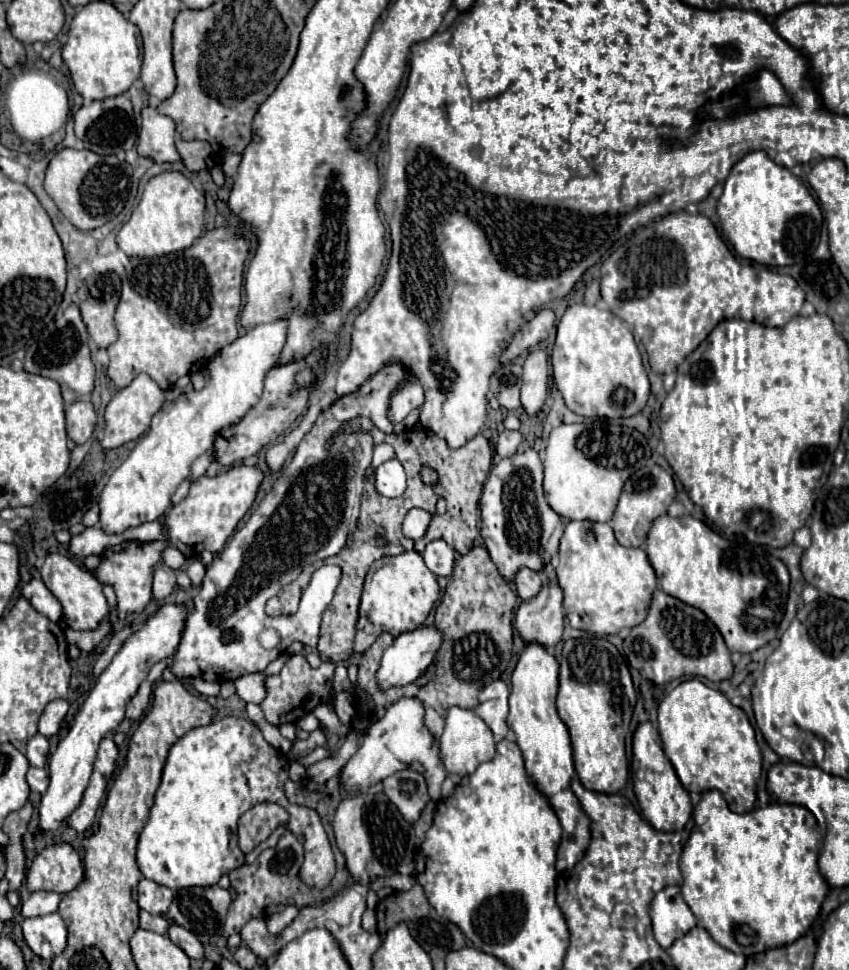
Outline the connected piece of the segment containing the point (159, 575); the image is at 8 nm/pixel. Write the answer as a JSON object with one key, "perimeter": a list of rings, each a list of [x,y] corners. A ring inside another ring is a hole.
{"perimeter":[[[160,564],[156,566],[156,572],[154,572],[154,584],[152,584],[152,594],[156,600],[164,600],[166,596],[170,596],[176,588],[176,570],[172,570],[170,566],[166,564]]]}

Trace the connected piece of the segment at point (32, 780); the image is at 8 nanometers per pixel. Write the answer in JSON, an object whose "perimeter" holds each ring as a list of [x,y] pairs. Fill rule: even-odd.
{"perimeter":[[[30,768],[28,774],[26,774],[26,780],[28,780],[30,790],[34,790],[34,792],[44,794],[46,788],[48,788],[48,772],[46,772],[46,768]]]}

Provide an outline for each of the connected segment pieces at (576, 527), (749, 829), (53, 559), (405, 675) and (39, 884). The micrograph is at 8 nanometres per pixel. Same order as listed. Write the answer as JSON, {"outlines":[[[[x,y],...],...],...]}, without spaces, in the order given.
{"outlines":[[[[568,522],[559,544],[560,562],[556,568],[558,584],[564,590],[564,610],[572,628],[592,634],[618,634],[622,628],[634,628],[648,614],[656,574],[642,548],[624,548],[614,538],[608,524]]],[[[718,790],[702,794],[700,804],[694,808],[694,830],[684,846],[679,860],[682,870],[682,896],[694,916],[710,930],[710,936],[734,954],[756,954],[770,948],[786,946],[802,938],[816,920],[820,906],[826,898],[828,884],[818,870],[819,847],[824,830],[812,814],[814,800],[808,807],[798,804],[768,804],[746,814],[732,812]]],[[[48,554],[44,560],[44,566],[40,570],[44,584],[48,590],[62,602],[62,620],[72,628],[72,630],[96,630],[100,622],[108,616],[110,608],[106,602],[106,596],[102,594],[100,582],[84,568],[74,564],[68,556],[62,554]]],[[[434,624],[400,634],[382,656],[382,664],[376,674],[378,686],[388,688],[414,682],[420,672],[430,666],[440,644],[442,630],[438,630]]],[[[70,844],[46,846],[28,868],[26,886],[30,892],[48,890],[66,894],[84,878],[84,866],[78,852]]]]}

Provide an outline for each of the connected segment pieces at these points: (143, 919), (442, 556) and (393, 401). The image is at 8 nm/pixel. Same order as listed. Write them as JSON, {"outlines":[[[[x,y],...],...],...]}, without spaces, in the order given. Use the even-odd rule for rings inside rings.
{"outlines":[[[[140,912],[140,928],[142,930],[152,930],[152,932],[158,932],[158,934],[166,934],[168,932],[168,920],[164,916],[154,916],[154,914],[148,914],[148,912]]],[[[434,540],[422,552],[426,566],[436,576],[450,576],[454,568],[454,548],[448,546],[444,540]]],[[[410,378],[402,384],[400,390],[396,390],[390,398],[390,410],[388,418],[392,422],[402,422],[412,410],[422,408],[424,404],[424,392],[418,382],[418,378]]]]}

